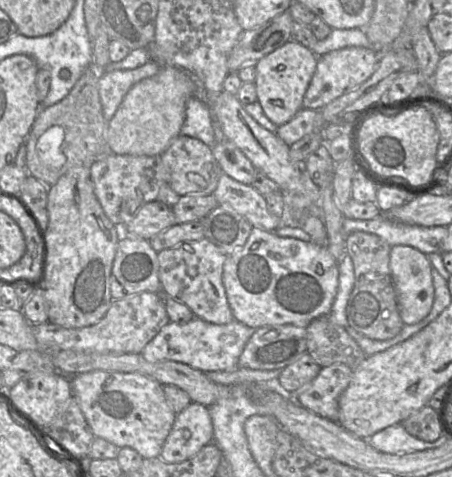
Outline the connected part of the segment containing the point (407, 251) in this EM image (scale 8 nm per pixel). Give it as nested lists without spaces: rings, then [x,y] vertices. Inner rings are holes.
[[[395,245],[390,249],[389,267],[396,290],[399,314],[404,324],[417,324],[431,311],[434,302],[431,266],[427,255],[411,246]]]

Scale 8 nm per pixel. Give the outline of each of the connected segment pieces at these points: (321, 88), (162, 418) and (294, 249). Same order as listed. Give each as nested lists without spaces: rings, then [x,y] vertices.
[[[347,47],[317,59],[316,70],[303,98],[303,108],[321,110],[324,106],[364,83],[375,71],[379,54],[372,48]]]
[[[96,370],[71,376],[70,385],[72,395],[96,438],[103,438],[118,448],[130,447],[144,459],[160,456],[176,417],[175,411],[166,400],[162,384],[141,373]]]
[[[253,227],[243,247],[227,254],[222,280],[228,304],[238,322],[258,329],[263,326],[292,324],[306,328],[313,320],[329,315],[338,290],[338,260],[326,245],[280,237],[274,231]]]

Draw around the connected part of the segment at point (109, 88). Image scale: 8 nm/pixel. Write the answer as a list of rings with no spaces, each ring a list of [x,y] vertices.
[[[149,60],[143,66],[132,70],[104,72],[98,80],[98,92],[105,121],[112,119],[132,86],[145,78],[154,76],[160,69],[159,64]]]

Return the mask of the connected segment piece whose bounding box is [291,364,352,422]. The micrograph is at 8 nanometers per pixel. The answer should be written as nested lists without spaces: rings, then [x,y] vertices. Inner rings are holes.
[[[332,364],[322,367],[318,375],[304,388],[291,391],[298,395],[298,403],[309,411],[337,422],[339,417],[338,400],[341,393],[347,388],[352,377],[352,368],[345,364]]]

